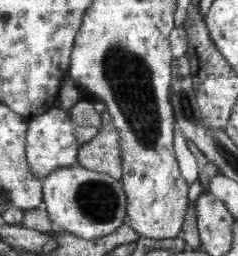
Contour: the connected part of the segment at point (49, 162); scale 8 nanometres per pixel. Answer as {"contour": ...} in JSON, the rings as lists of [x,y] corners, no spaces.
{"contour":[[[53,107],[28,120],[26,162],[35,180],[41,182],[57,168],[67,168],[77,164],[80,143],[75,138],[76,128],[77,126],[70,119],[70,113],[59,107]]]}

